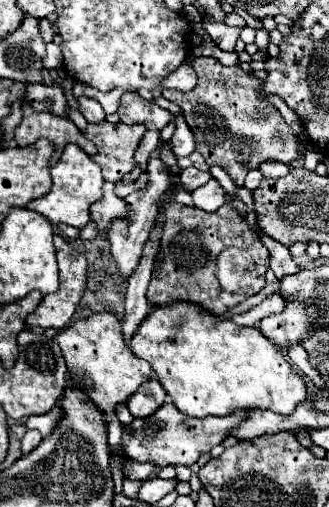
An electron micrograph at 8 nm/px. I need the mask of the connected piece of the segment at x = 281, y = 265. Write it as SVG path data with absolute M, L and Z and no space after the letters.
M265 235L265 247L269 249L271 253L271 269L275 271L275 277L281 279L283 275L291 275L291 273L297 273L301 271L301 267L293 261L291 253L289 253L289 247L285 247L283 243L271 239Z

